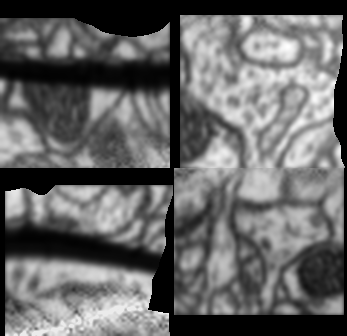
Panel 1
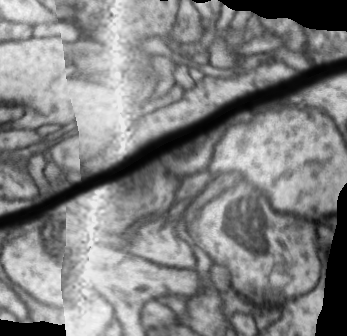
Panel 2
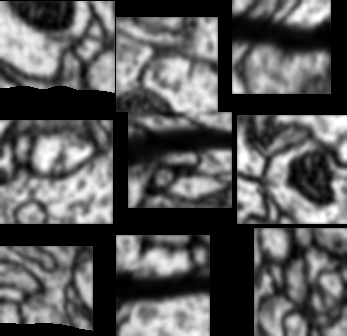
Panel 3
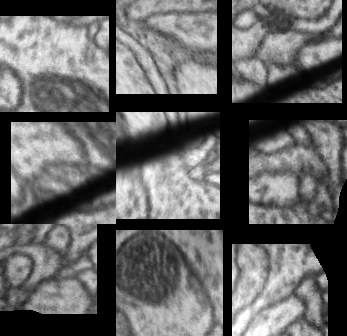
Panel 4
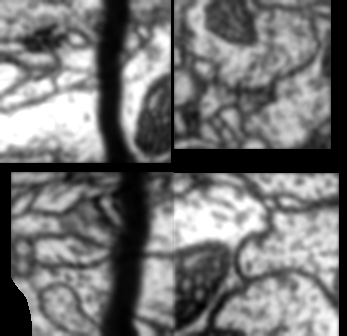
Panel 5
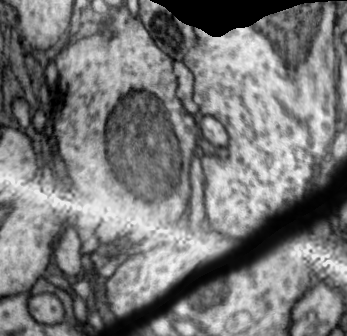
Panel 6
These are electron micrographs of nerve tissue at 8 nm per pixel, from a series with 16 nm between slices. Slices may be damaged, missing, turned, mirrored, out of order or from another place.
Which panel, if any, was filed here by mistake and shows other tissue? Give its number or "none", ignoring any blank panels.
6

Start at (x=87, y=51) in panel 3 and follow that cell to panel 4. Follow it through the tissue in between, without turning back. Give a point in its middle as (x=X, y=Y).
(x=88, y=278)

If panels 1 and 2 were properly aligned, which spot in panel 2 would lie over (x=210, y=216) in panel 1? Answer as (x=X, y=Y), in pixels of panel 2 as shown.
(x=226, y=291)

